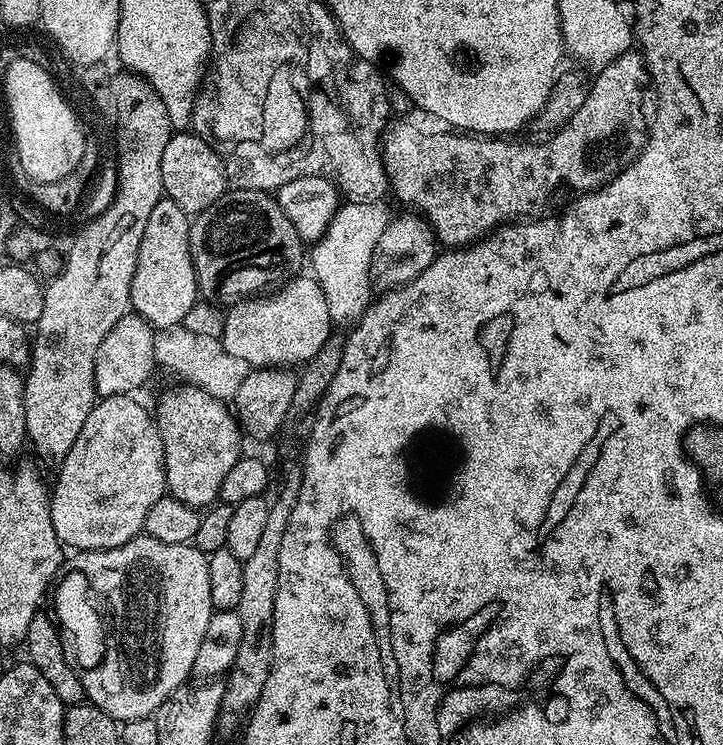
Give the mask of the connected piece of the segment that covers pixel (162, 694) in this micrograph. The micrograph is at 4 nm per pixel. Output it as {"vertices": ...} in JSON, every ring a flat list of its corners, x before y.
{"vertices":[[147,534,135,536,122,546,114,546,110,550,92,552,90,560,74,562,80,573,79,579,86,584,94,584,98,590,106,590,106,596,112,598,112,606,122,606,122,618,104,618,112,622,112,628,132,628,132,636,128,640,126,656,128,656,128,676,108,676,108,672,84,688,84,695,96,707,101,708,107,716,117,722,129,720,146,720,155,717,156,712,178,689,189,683,188,676,193,675,194,658,198,658,198,649,202,646,202,637,206,635,206,626,210,626,210,618,214,611,210,602,210,570,208,557,196,549,195,543,167,544,158,542,158,538,150,538]]}

